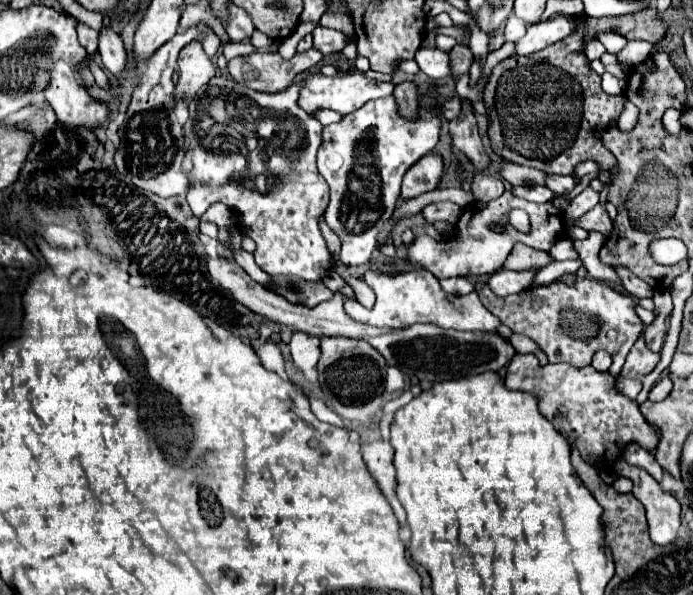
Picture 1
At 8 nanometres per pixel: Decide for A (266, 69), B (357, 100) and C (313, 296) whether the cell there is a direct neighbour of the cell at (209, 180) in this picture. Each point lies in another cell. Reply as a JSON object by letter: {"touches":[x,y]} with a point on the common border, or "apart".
{"A":{"touches":[262,91]},"B":{"touches":[298,102]},"C":{"touches":[296,278]}}

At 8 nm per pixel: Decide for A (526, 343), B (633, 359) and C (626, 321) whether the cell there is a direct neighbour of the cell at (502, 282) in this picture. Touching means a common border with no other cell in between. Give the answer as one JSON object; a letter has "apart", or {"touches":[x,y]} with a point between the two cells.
{"A":"apart","B":"apart","C":{"touches":[503,296]}}

